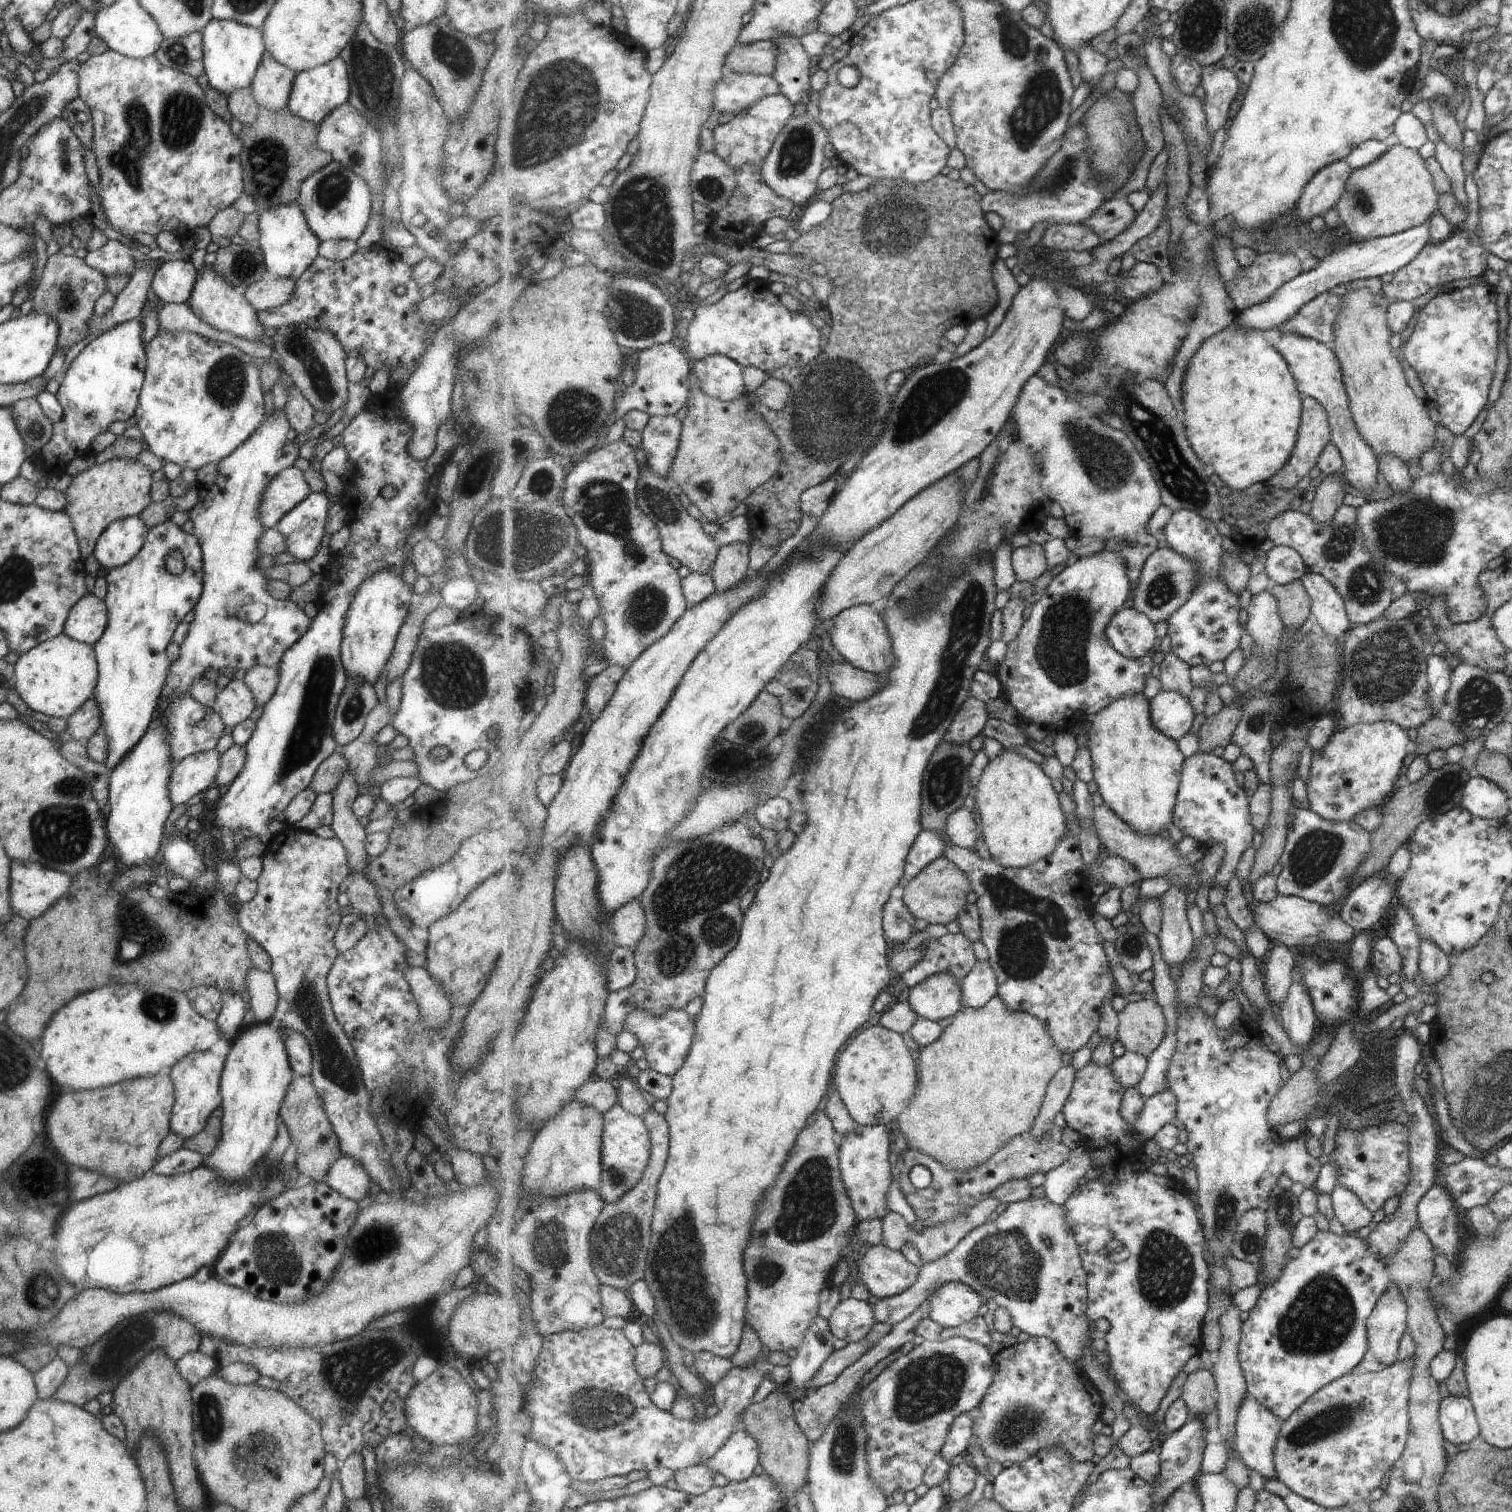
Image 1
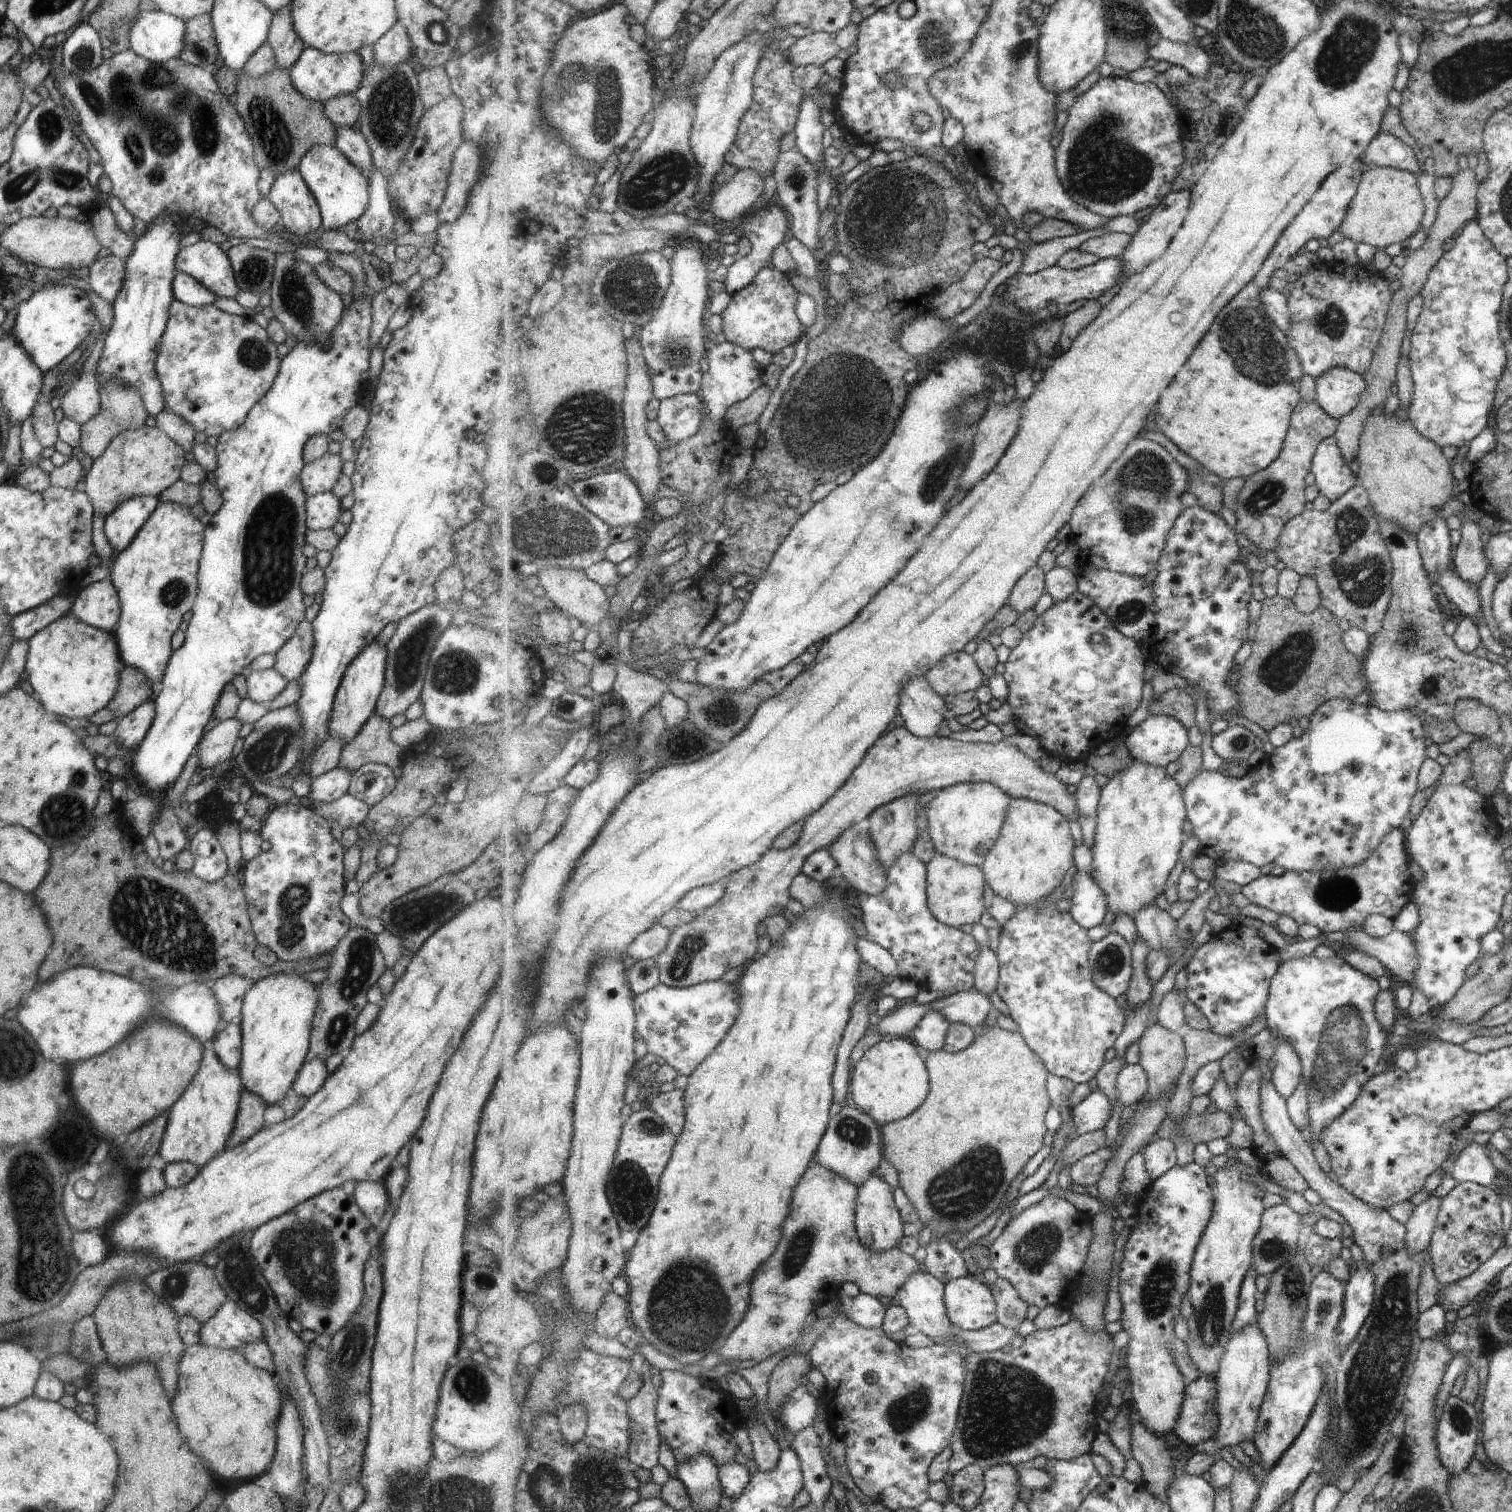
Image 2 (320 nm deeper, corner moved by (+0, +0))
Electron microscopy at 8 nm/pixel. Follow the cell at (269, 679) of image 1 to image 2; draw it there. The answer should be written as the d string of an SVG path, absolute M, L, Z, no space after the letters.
M303 619L293 634L276 650L273 668L287 681L297 678L312 655L312 626Z

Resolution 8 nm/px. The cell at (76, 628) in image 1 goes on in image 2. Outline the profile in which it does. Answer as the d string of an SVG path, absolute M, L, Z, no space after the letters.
M102 579L82 585L75 593L70 612L78 621L112 632L120 615L120 602L113 583Z

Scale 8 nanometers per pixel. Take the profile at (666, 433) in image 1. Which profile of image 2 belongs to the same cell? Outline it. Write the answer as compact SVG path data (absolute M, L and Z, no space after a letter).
M699 393L684 394L660 402L657 421L672 447L695 436L704 422L705 412Z

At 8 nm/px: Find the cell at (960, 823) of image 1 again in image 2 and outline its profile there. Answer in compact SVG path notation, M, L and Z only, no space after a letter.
M971 781L937 791L926 808L926 828L937 854L981 868L1000 837L1012 798L992 782Z

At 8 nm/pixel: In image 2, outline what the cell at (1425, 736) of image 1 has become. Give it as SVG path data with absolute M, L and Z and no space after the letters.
M1462 698L1454 704L1454 723L1460 732L1488 737L1499 730L1498 714L1475 699Z

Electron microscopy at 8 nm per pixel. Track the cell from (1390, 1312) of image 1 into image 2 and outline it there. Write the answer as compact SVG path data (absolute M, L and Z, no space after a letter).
M1429 1193L1425 1200L1421 1201L1418 1205L1413 1206L1411 1216L1404 1224L1406 1230L1404 1234L1404 1249L1410 1257L1414 1254L1427 1251L1439 1203L1440 1199L1435 1197L1432 1193Z

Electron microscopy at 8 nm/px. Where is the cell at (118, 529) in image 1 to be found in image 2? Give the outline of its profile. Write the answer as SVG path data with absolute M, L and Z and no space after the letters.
M132 496L104 516L103 532L112 550L121 552L131 542L157 503L156 496Z

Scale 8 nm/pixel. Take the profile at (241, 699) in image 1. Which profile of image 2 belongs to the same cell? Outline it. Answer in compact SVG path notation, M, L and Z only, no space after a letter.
M273 667L251 671L245 678L246 697L256 703L268 703L288 683Z

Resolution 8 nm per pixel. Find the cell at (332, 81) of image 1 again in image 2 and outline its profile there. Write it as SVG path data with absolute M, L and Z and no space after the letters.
M304 47L297 60L289 67L293 86L309 100L325 102L332 96L352 93L357 90L365 67L361 63L359 53L324 53L313 47Z

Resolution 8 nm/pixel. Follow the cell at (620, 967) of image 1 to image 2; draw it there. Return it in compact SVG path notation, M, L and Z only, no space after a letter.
M657 923L653 928L641 933L629 945L627 954L631 955L636 962L656 959L668 947L672 930L664 924Z

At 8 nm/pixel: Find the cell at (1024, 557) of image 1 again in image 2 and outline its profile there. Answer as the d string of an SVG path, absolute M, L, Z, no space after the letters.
M1035 566L1017 582L1008 605L1018 614L1023 614L1027 610L1033 610L1045 592L1046 574L1039 566Z

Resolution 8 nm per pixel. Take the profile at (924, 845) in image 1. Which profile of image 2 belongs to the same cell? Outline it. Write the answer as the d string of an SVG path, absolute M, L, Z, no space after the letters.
M905 853L896 860L888 880L889 884L882 894L869 897L859 907L858 912L868 930L866 938L889 950L900 966L901 977L914 980L922 990L952 990L952 994L955 994L975 988L976 958L980 956L980 946L972 933L946 925L932 913L928 905L928 865L917 858L915 853Z

